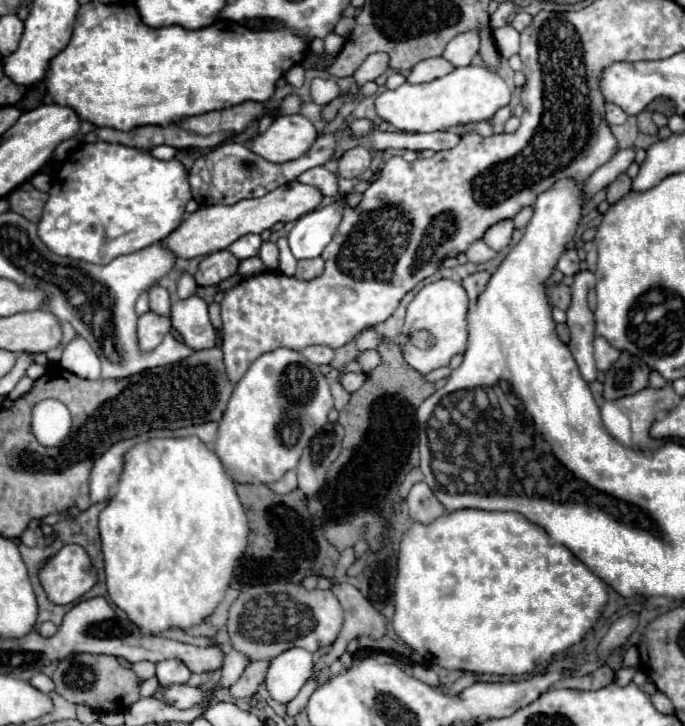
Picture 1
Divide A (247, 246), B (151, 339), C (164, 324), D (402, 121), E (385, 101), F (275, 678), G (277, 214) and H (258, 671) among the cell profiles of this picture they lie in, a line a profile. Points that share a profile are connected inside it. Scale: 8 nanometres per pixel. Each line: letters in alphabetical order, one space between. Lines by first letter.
A
B C
D E
F
G
H

